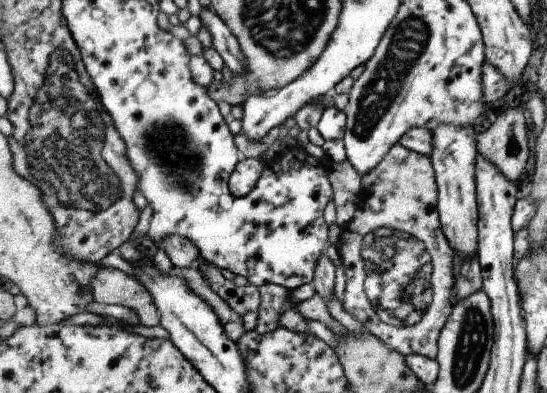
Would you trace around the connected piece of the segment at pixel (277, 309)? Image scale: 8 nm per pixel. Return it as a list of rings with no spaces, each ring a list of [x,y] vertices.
[[[268,283],[261,286],[261,293],[263,294],[263,305],[260,308],[260,320],[257,326],[257,331],[261,335],[265,335],[275,330],[280,326],[280,316],[286,310],[296,309],[298,304],[290,300],[292,291],[285,286]]]

